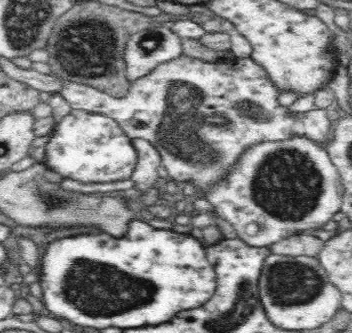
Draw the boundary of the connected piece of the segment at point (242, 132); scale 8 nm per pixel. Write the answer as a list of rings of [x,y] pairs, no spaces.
[[[180,55],[172,60],[160,62],[160,64],[154,66],[148,74],[130,80],[128,92],[126,92],[124,96],[108,95],[104,91],[98,90],[96,87],[73,82],[67,82],[60,93],[64,100],[70,104],[70,108],[73,112],[77,111],[90,114],[100,114],[104,117],[108,117],[109,120],[112,120],[113,124],[116,124],[118,130],[124,133],[124,136],[129,139],[144,139],[145,141],[148,141],[148,144],[152,145],[156,151],[158,151],[158,155],[160,155],[160,165],[162,165],[162,168],[164,168],[166,174],[168,174],[167,180],[173,180],[180,187],[188,182],[188,184],[196,190],[196,194],[199,196],[211,192],[216,185],[222,184],[222,182],[226,181],[227,178],[230,177],[230,174],[235,172],[235,168],[237,167],[237,164],[239,164],[240,158],[252,147],[255,147],[260,143],[291,141],[296,138],[296,136],[301,135],[299,125],[303,114],[300,112],[294,112],[294,114],[292,114],[289,106],[284,106],[279,102],[279,88],[271,79],[271,76],[268,75],[268,71],[264,69],[264,66],[253,61],[251,57],[235,57],[234,60],[204,62],[202,60],[194,60],[192,57]]]

